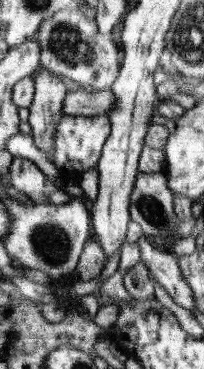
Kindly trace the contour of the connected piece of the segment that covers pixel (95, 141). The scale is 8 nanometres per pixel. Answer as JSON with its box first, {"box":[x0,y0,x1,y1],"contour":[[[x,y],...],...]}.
{"box":[48,115,112,183],"contour":[[[64,115],[59,121],[55,133],[55,152],[48,158],[56,169],[68,180],[75,183],[82,181],[82,174],[95,168],[101,158],[102,148],[112,131],[112,122],[108,115],[84,117],[79,115]]]}

